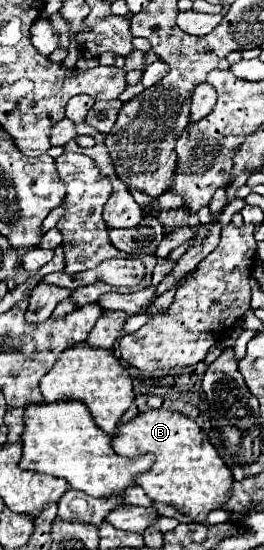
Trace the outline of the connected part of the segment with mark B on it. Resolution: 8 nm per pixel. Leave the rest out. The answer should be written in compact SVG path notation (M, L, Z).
M162 408L142 412L134 420L118 426L112 436L112 448L116 454L128 458L138 458L148 452L154 454L156 460L152 468L140 474L136 484L142 486L152 500L170 504L196 522L204 522L208 512L218 510L230 496L232 472L208 442L204 430L184 414Z

